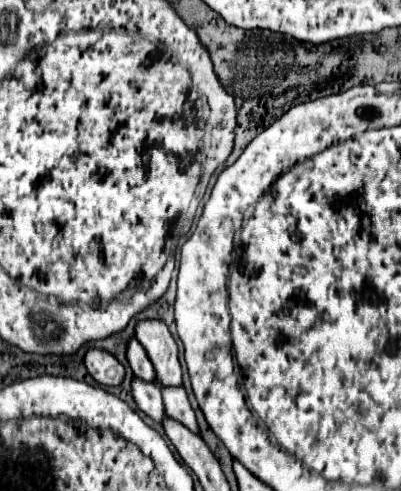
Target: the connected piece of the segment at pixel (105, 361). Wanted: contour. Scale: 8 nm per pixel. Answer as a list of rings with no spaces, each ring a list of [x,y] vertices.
[[[90,349],[84,357],[86,369],[88,373],[100,383],[100,385],[108,385],[108,387],[116,387],[124,381],[124,367],[120,365],[120,361],[110,355],[108,351],[102,349]]]

